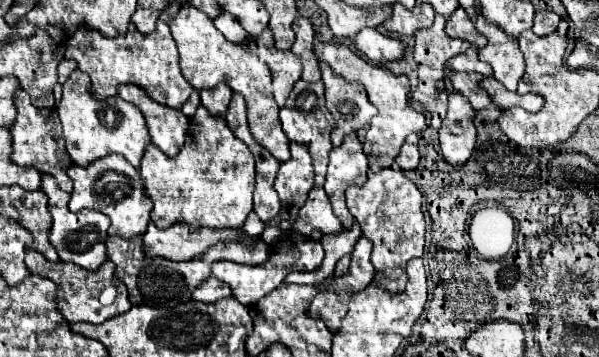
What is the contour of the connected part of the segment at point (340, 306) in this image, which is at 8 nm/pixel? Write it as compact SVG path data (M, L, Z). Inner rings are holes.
M359 240L355 246L355 252L351 254L351 268L345 276L339 276L335 280L335 284L325 292L319 294L317 298L321 298L321 302L311 302L311 316L315 316L317 320L323 320L331 332L335 332L335 328L341 324L341 320L347 314L347 306L351 302L351 298L361 292L363 288L367 288L367 284L373 278L373 266L371 266L371 254L367 250L371 250L371 244L367 240Z

